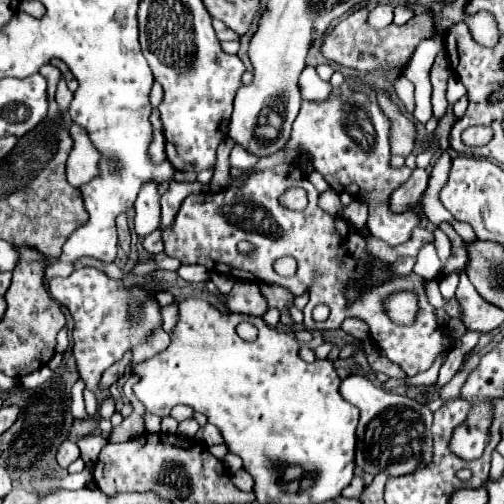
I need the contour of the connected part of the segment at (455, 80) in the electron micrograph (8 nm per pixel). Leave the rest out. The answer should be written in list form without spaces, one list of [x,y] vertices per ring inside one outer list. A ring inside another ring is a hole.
[[[451,73],[449,85],[447,85],[447,101],[449,101],[449,103],[455,103],[455,101],[459,101],[459,97],[463,97],[465,93],[467,93],[467,89],[461,85],[461,79]]]

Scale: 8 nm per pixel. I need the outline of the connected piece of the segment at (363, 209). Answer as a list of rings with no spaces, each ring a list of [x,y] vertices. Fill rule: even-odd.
[[[353,200],[344,208],[342,217],[348,220],[355,228],[360,228],[367,222],[368,207],[363,201]]]

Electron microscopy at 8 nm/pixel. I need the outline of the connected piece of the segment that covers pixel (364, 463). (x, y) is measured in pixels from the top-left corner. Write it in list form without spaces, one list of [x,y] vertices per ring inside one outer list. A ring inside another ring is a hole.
[[[349,375],[341,381],[339,393],[345,401],[353,403],[361,411],[357,425],[357,467],[369,475],[389,473],[389,475],[407,475],[417,467],[431,461],[431,419],[433,413],[419,401],[383,391],[375,387],[363,375]]]

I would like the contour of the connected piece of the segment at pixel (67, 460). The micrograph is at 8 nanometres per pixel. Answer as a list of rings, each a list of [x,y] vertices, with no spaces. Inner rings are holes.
[[[65,441],[61,447],[59,447],[59,451],[57,451],[57,463],[63,467],[63,469],[67,469],[73,461],[77,461],[79,459],[79,447],[77,447],[77,443],[73,443],[73,441]]]

